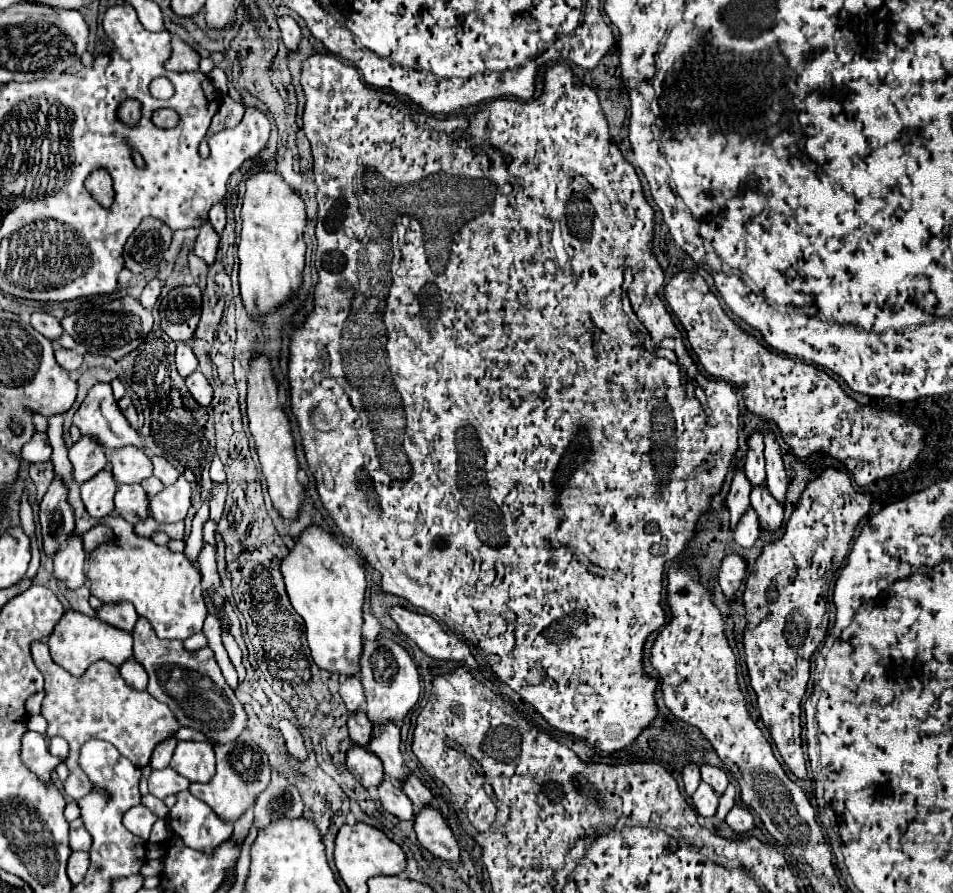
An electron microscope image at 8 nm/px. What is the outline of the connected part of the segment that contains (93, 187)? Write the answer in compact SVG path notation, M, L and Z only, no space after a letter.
M103 169L91 171L91 175L85 179L85 189L95 197L95 201L105 208L111 207L115 192L109 173Z

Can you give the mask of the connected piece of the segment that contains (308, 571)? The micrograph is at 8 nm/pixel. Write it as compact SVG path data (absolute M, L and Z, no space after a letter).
M309 525L297 539L293 549L281 559L281 573L285 579L285 589L291 599L293 609L305 621L305 633L311 649L311 657L315 663L331 673L337 675L355 675L359 671L359 657L361 657L361 607L365 599L365 569L357 561L357 553L353 547L343 547L333 535L323 531L319 525Z

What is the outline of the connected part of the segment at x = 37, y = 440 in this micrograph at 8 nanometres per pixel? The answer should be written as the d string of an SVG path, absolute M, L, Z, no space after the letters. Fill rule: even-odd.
M35 431L31 441L23 445L21 449L21 457L29 463L43 463L51 459L51 445L49 445L49 437L47 433Z

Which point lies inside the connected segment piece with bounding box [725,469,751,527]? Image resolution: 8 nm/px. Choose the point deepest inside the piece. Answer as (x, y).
(738, 497)

